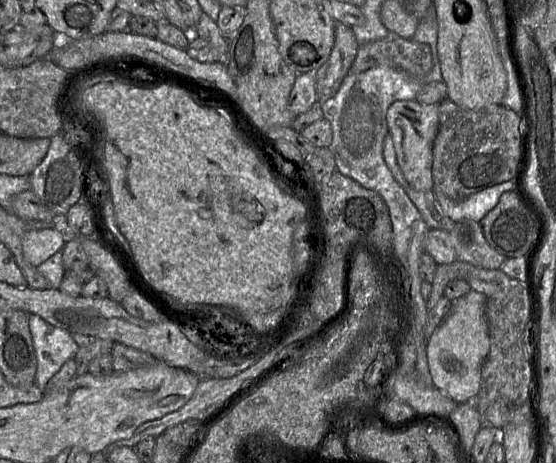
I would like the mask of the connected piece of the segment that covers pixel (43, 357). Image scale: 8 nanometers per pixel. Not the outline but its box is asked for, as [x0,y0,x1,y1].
[29,314,79,391]

